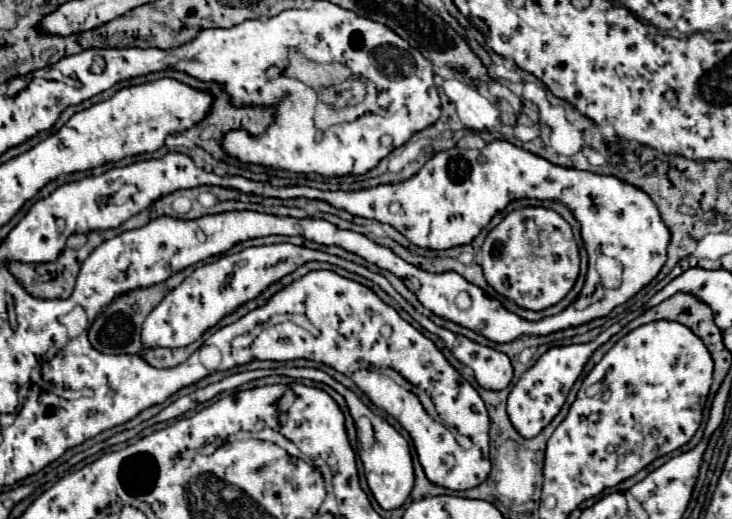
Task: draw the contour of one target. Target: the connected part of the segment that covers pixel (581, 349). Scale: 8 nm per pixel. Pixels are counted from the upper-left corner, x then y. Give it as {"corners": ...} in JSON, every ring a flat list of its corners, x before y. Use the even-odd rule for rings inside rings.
{"corners":[[634,312,626,315,621,321,617,321,615,325,611,325,609,329,605,329,595,341,585,343,585,345,569,345,569,347,553,347,549,349,545,355,541,355,541,359,527,369,521,379,517,381,517,385,511,389,509,399,507,399,507,413,511,415,511,423,513,427,521,433,521,437,531,439,535,435,539,435,549,423,551,419,559,413,559,409,563,407,563,403,567,401,569,389,573,387,573,383,577,381,577,377,581,375,587,359,593,355,593,351,603,345,609,337,613,337,615,333,621,331,623,325,627,325,635,319]]}

